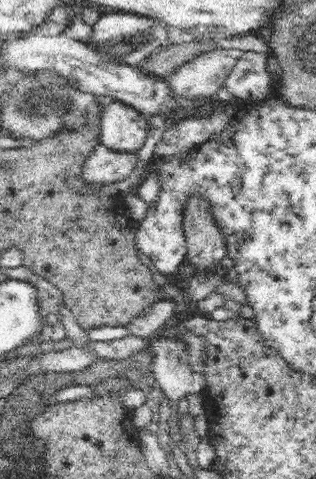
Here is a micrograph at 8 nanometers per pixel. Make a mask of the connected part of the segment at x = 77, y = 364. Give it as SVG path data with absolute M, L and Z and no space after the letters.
M93 342L85 346L73 345L60 352L40 354L40 365L45 372L71 372L76 374L89 367L100 355L96 352Z

